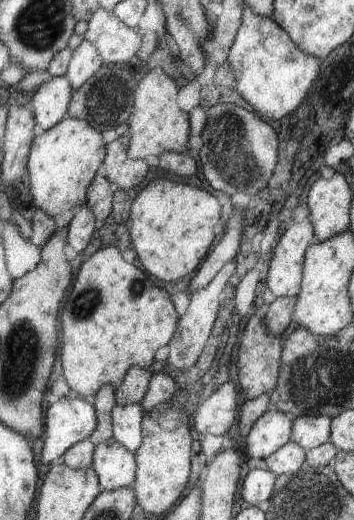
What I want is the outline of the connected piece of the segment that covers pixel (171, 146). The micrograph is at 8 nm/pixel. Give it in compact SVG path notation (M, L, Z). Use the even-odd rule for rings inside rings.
M154 68L146 72L146 76L140 80L140 86L136 90L136 100L134 100L134 112L128 122L132 146L130 146L130 158L134 160L144 160L148 156L158 156L160 158L160 168L174 172L176 176L196 180L198 172L198 162L196 154L188 148L188 138L190 138L190 114L186 114L180 104L178 104L178 94L180 86L176 80L168 74L168 68Z

